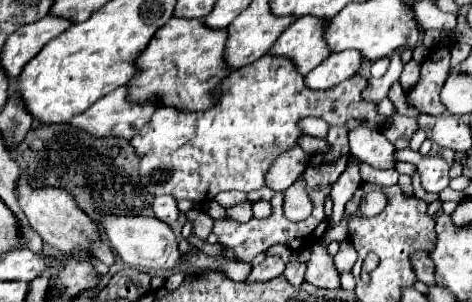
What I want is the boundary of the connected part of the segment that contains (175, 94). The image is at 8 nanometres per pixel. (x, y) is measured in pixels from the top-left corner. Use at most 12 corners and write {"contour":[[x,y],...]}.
{"contour":[[171,18],[139,56],[131,100],[207,110],[227,30]]}

